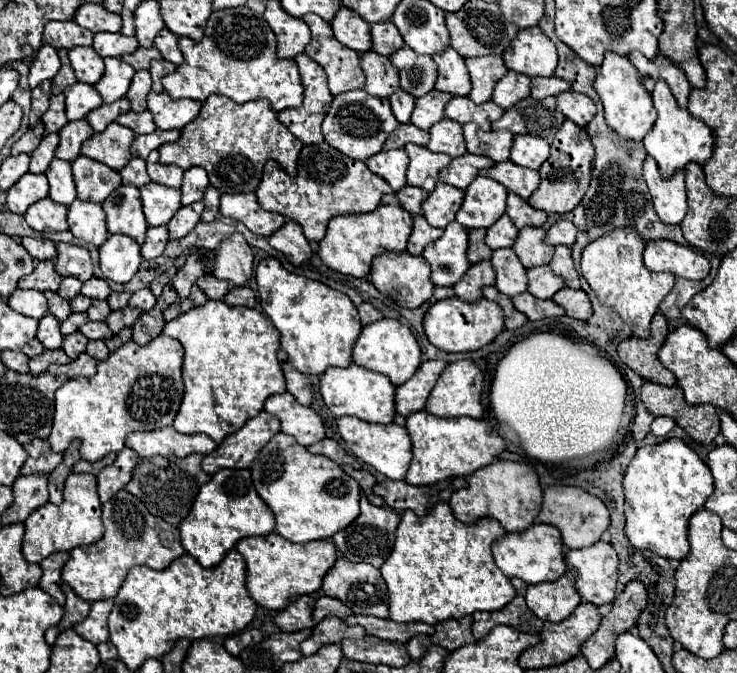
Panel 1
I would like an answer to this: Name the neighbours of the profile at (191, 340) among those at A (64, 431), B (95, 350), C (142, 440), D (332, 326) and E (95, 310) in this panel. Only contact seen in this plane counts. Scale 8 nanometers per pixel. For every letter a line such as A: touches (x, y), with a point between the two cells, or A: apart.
A: touches (181, 371)
B: apart
C: touches (195, 433)
D: touches (273, 325)
E: apart

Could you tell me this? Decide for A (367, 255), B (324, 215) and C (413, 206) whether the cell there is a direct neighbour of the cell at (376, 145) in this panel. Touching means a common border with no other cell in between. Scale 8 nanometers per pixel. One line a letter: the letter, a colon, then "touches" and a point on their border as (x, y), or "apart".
A: apart
B: touches (343, 153)
C: apart

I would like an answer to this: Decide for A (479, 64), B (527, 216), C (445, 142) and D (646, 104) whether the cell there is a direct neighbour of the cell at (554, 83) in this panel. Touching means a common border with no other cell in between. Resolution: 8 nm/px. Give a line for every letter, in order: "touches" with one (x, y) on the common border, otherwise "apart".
A: apart
B: apart
C: apart
D: apart

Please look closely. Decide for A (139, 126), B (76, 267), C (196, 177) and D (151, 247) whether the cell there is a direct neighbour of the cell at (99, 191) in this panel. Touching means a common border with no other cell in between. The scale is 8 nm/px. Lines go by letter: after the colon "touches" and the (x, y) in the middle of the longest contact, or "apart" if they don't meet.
A: apart
B: apart
C: apart
D: apart

